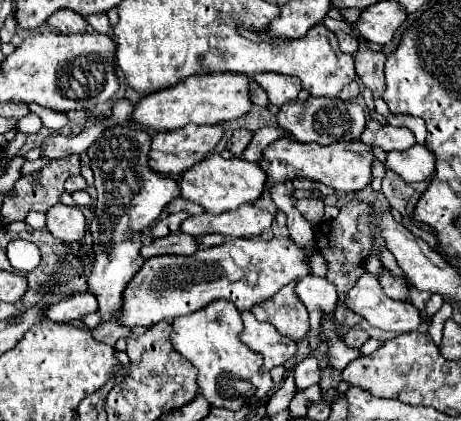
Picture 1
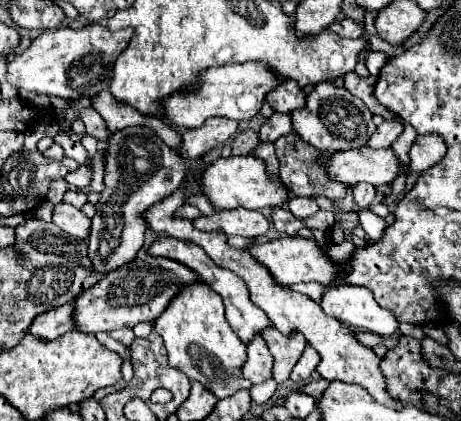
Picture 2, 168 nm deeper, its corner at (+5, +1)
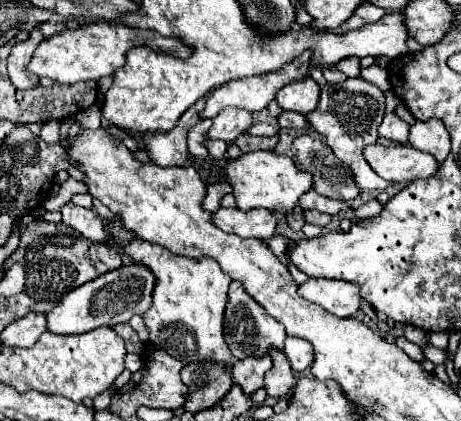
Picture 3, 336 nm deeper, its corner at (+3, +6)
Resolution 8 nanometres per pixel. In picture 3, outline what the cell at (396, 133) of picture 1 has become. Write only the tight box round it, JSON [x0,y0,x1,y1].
[378,113,410,143]

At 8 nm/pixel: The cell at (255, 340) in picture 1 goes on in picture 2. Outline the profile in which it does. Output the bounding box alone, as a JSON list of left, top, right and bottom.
[242,338,274,384]

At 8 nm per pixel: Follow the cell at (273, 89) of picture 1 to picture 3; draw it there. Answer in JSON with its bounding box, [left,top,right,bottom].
[276,77,320,115]

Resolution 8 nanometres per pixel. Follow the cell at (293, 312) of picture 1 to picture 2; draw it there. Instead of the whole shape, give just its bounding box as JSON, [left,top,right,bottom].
[262,326,306,384]

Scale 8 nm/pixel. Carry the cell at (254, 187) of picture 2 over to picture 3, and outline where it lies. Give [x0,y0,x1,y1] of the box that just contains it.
[224,151,312,213]

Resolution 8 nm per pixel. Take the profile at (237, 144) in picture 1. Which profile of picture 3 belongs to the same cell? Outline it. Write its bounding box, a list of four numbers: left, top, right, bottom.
[234,133,278,153]

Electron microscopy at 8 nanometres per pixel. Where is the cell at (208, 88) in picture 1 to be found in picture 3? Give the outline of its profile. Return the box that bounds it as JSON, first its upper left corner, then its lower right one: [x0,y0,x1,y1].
[198,51,310,119]

